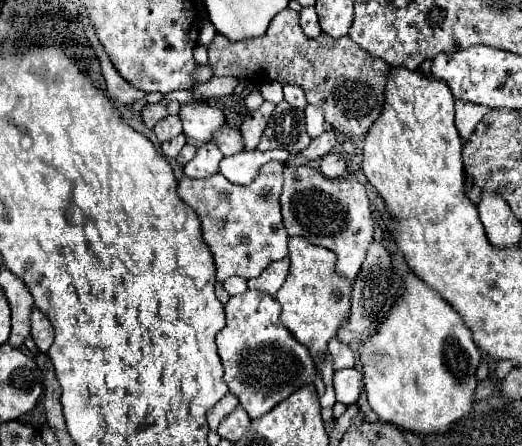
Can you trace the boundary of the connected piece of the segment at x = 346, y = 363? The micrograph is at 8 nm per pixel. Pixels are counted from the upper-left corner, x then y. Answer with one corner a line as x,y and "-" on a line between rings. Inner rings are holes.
333,337
333,339
329,341
329,353
333,355
333,365
335,365
335,369
345,369
345,367
355,367
355,365
357,365
357,355
355,355
355,351
353,351
347,343
339,341
337,337

